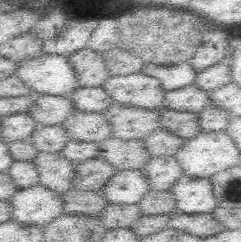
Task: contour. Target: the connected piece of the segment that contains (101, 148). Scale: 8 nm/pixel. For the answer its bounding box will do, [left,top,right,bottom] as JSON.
[96,139,148,169]

